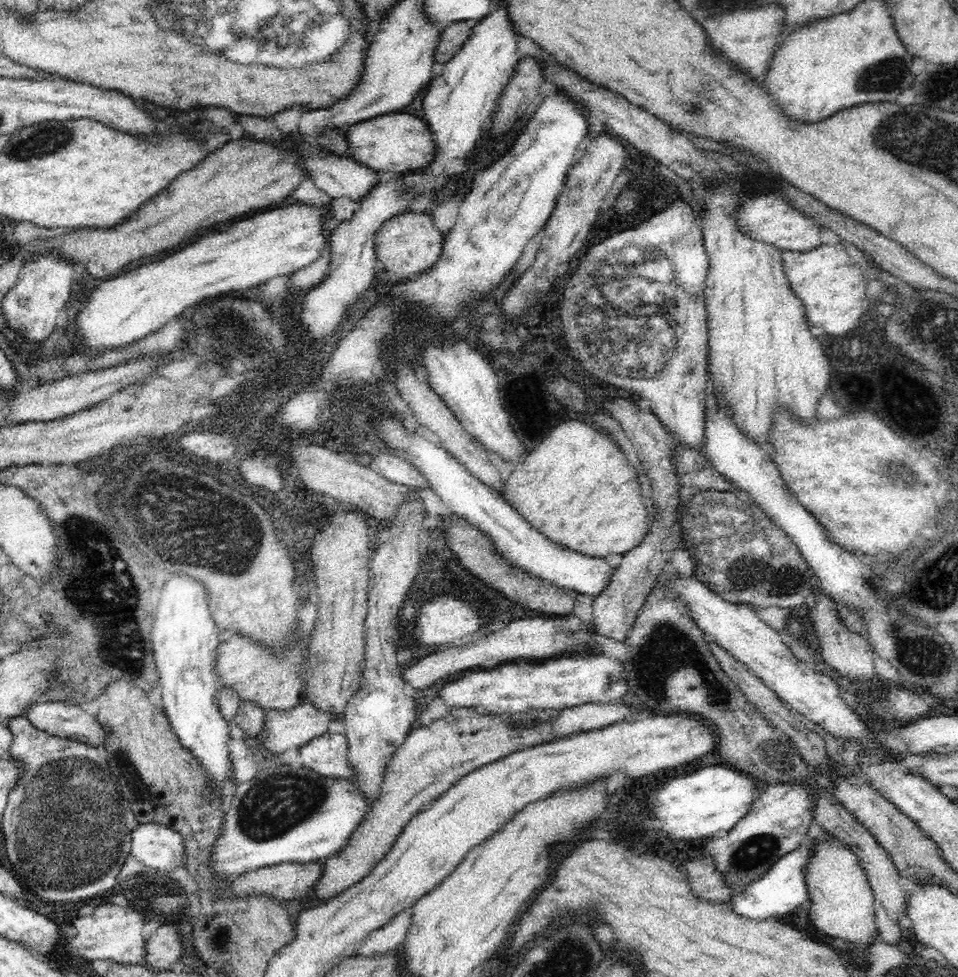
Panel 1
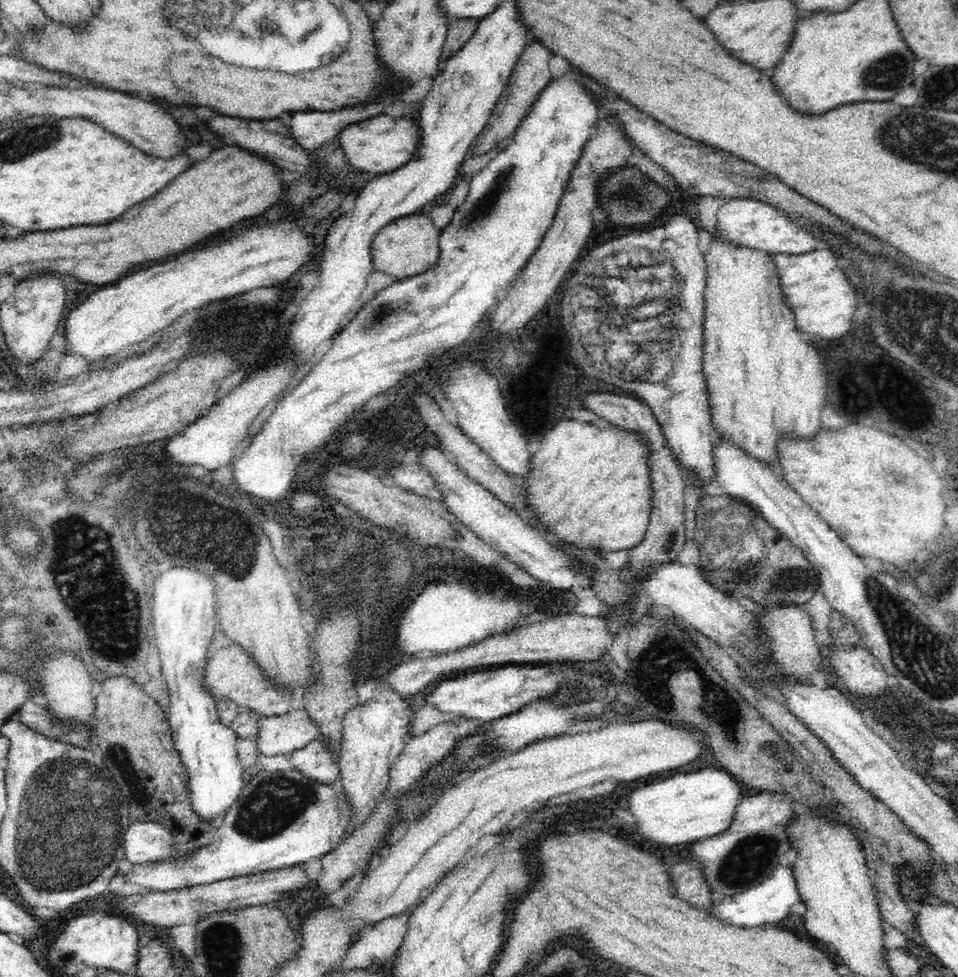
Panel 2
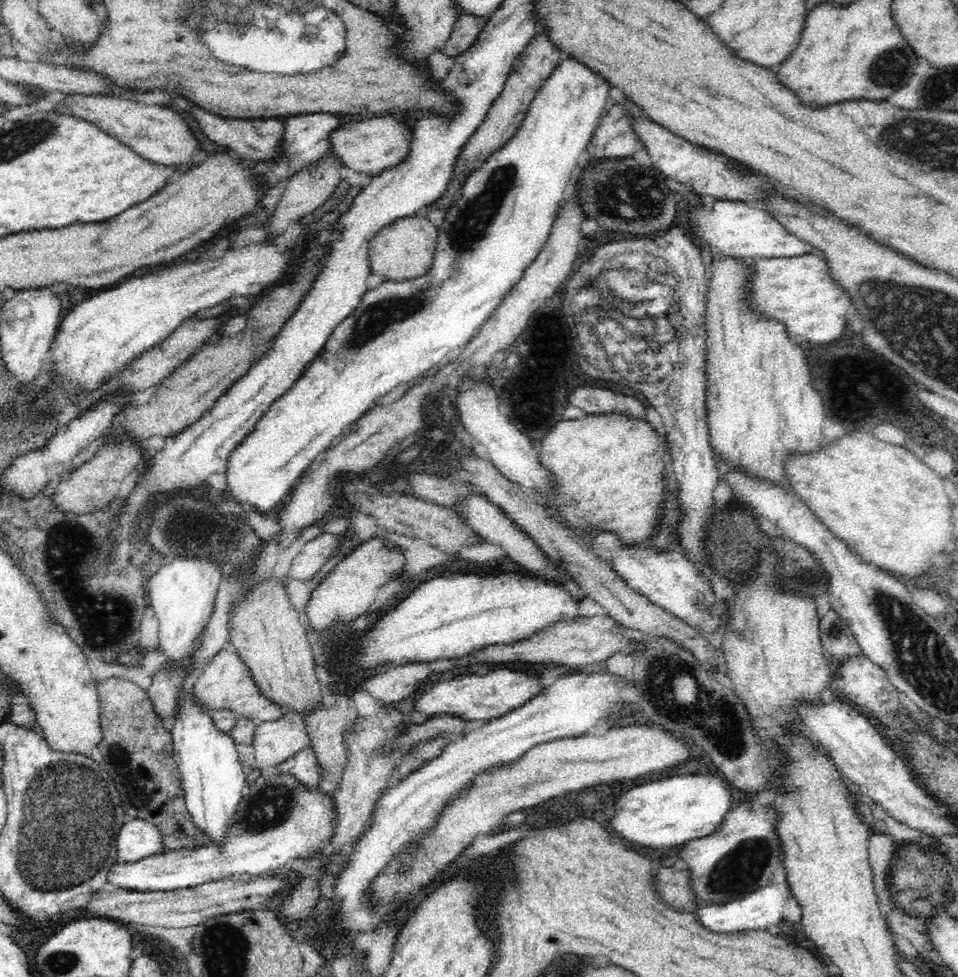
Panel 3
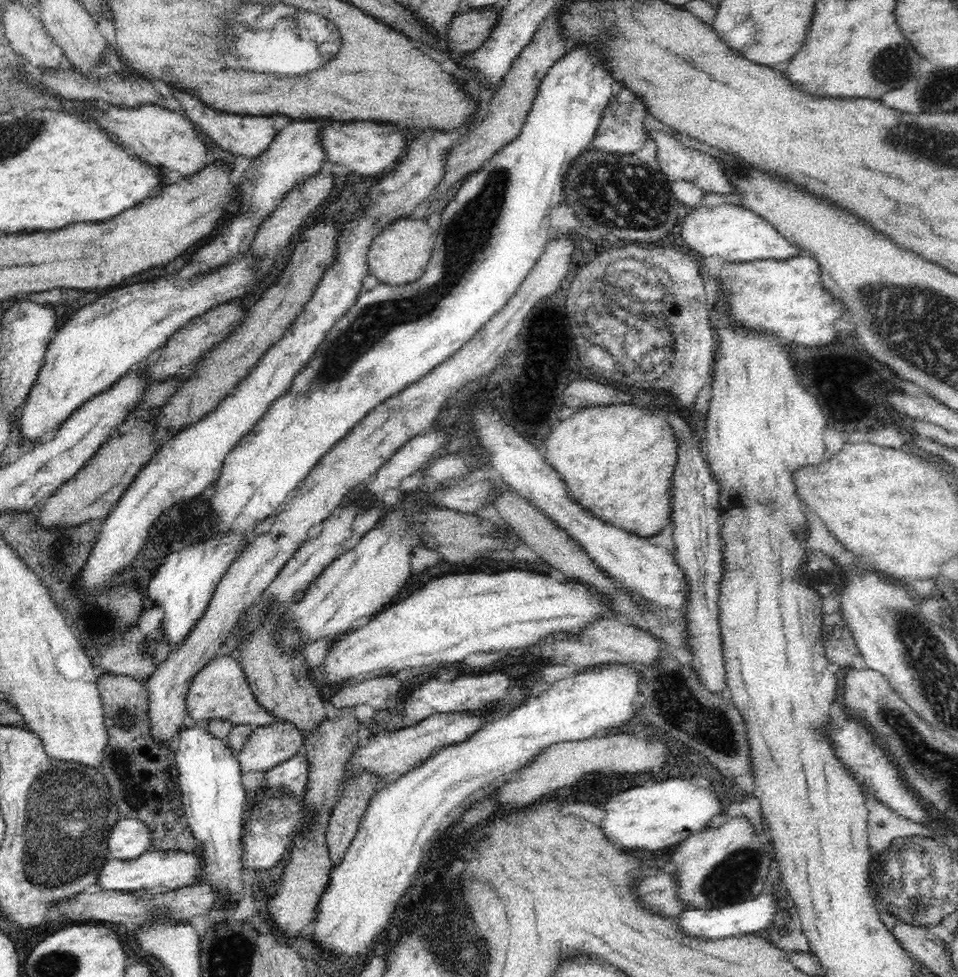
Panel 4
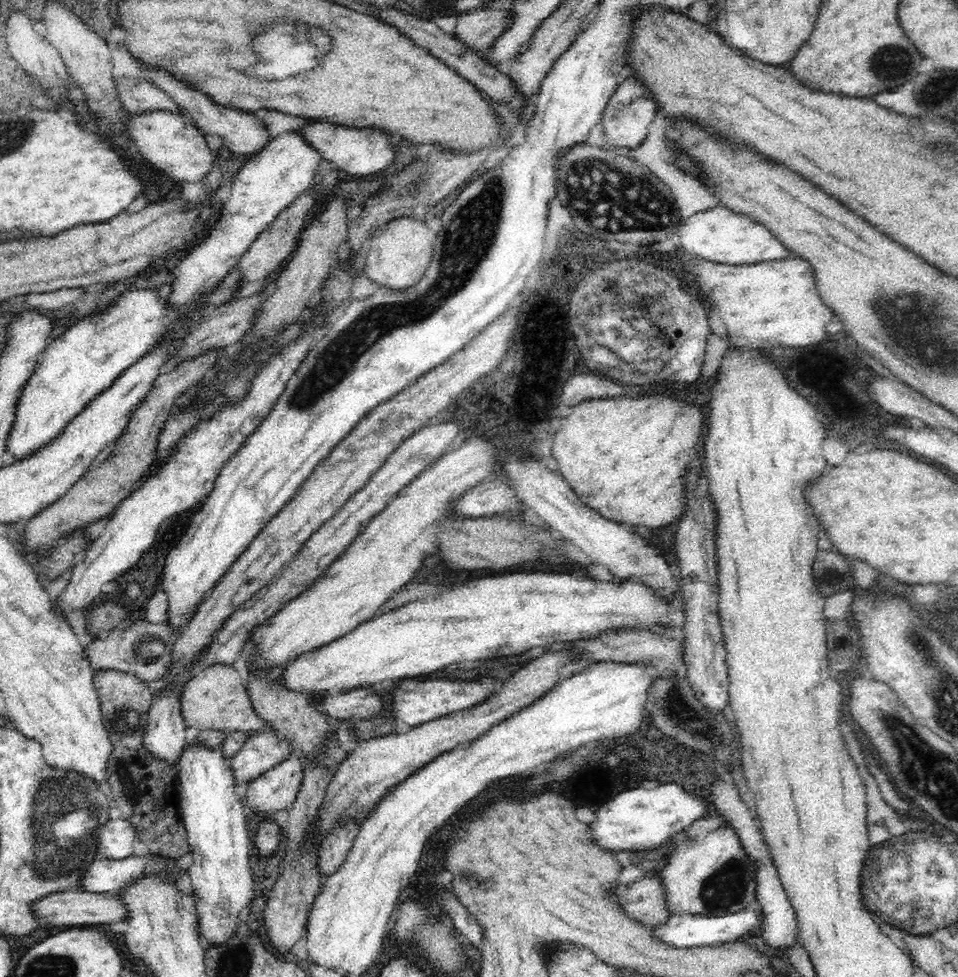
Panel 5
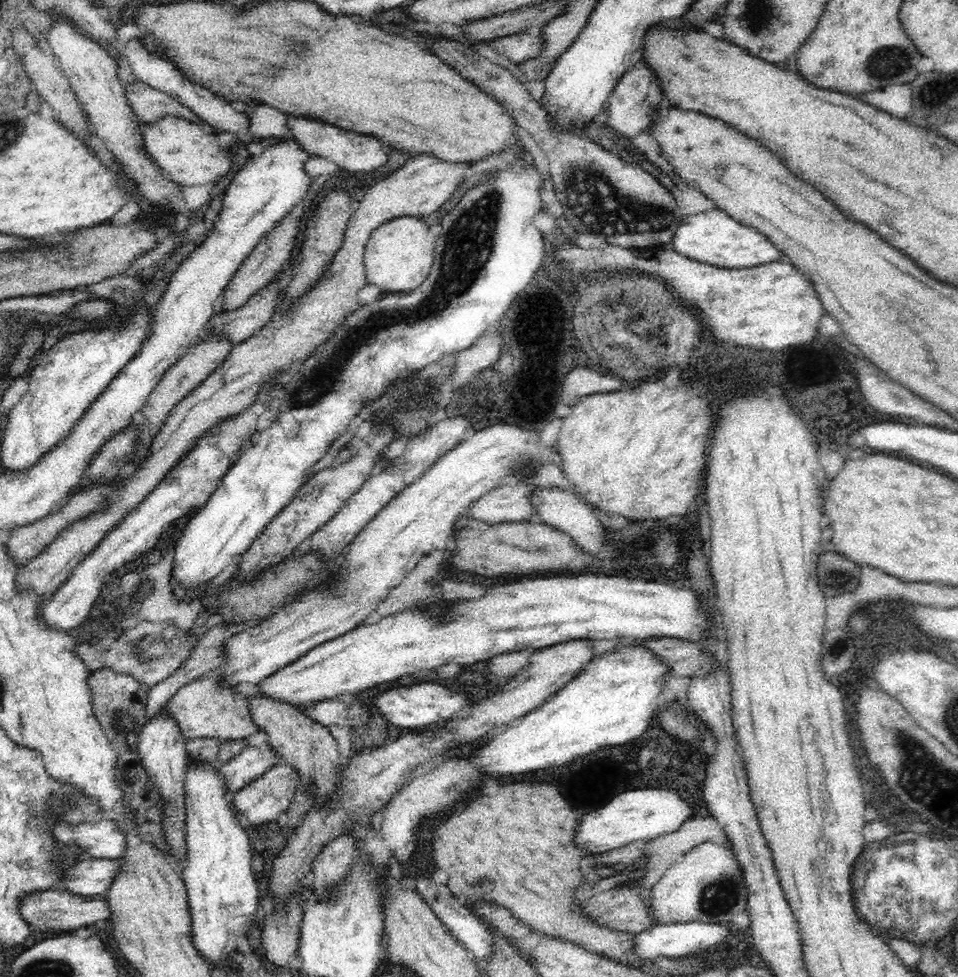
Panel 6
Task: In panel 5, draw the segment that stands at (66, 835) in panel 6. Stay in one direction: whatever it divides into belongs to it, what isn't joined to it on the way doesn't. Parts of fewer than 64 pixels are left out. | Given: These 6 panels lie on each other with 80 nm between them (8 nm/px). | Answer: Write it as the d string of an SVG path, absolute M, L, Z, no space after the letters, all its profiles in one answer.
M126 820L105 822L104 830L94 830L98 840L98 853L101 858L122 860L132 857L132 846L136 838L141 839L140 831L134 823Z

